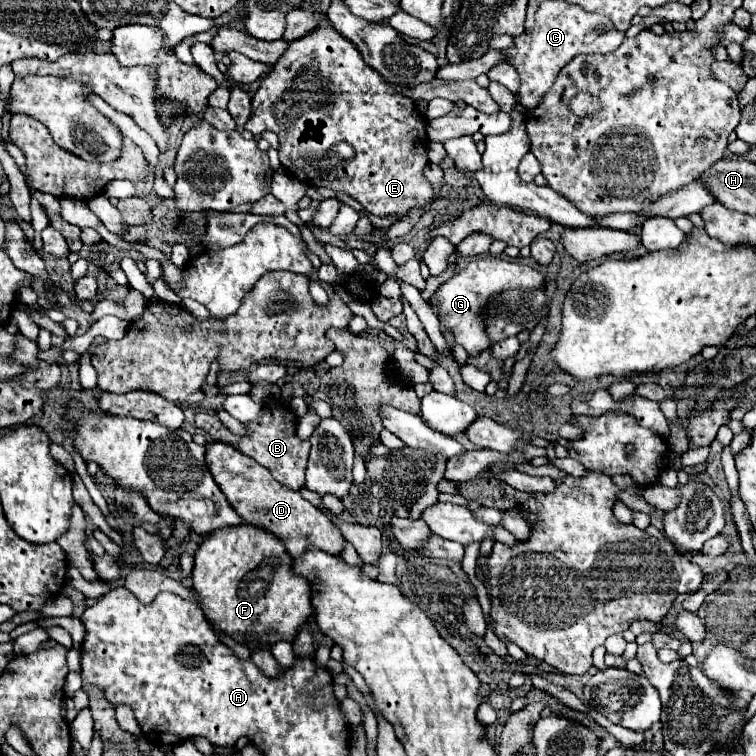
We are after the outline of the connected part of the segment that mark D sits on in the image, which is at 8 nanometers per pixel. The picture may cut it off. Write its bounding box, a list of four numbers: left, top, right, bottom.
[205,442,345,558]

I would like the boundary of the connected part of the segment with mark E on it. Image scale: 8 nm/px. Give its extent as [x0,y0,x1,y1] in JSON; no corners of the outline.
[245,22,431,220]

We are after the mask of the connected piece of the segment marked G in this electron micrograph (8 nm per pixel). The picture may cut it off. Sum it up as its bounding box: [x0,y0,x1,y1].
[431,256,543,356]

